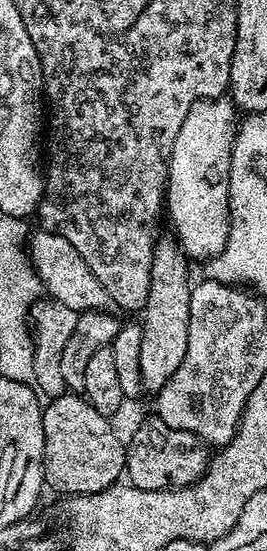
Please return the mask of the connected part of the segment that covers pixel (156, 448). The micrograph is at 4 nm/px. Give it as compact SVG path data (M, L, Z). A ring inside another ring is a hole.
M151 419L131 435L130 441L128 437L124 477L129 484L144 491L183 489L202 477L207 464L208 449L203 442L186 431L168 427L168 423Z

